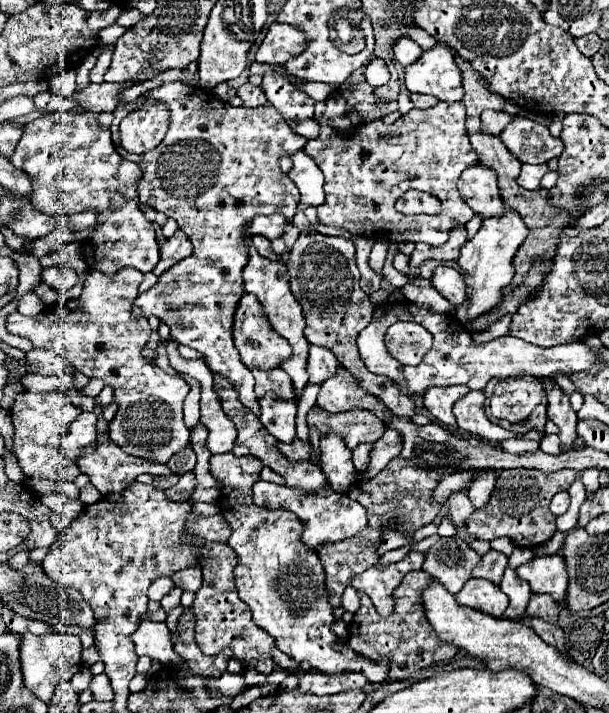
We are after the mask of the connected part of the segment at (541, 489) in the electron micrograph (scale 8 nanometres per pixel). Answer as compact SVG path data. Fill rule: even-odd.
M514 468L502 470L496 478L494 494L486 506L486 510L474 510L466 530L470 536L478 540L492 542L500 536L510 538L516 546L534 548L546 540L550 540L556 532L556 516L550 514L550 500L558 490L568 490L570 484L580 478L580 472L560 470L560 472L538 472L532 468Z

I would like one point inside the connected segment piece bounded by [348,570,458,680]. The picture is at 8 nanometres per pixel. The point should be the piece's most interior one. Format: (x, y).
(406, 637)

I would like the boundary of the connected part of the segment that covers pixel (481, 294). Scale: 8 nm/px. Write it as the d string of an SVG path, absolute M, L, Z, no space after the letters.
M504 208L502 216L486 218L480 230L474 234L474 238L470 238L460 248L458 264L466 272L464 282L466 282L466 294L468 294L462 308L456 308L456 318L460 322L470 322L470 318L476 318L478 314L486 314L486 310L492 310L496 306L498 298L502 298L502 288L508 286L514 276L512 258L518 246L526 240L526 236L528 236L528 230L522 218L514 210Z

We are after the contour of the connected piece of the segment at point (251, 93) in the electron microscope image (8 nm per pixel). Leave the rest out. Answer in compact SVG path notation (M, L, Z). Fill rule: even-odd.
M244 82L244 84L238 88L238 96L242 98L242 102L244 102L246 108L258 108L258 106L268 104L264 92L262 92L258 86L252 86L250 82Z

